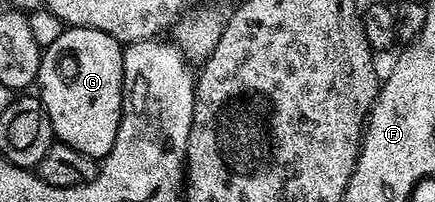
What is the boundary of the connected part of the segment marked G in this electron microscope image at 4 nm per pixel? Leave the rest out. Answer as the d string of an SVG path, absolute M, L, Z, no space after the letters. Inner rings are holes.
M66 27L65 31L59 37L59 41L51 41L49 47L44 48L41 53L41 64L39 65L39 73L35 84L36 90L39 92L41 104L45 107L47 117L51 117L51 125L53 126L54 136L60 142L71 145L71 149L79 149L79 153L87 153L92 159L102 160L109 150L115 145L115 137L119 133L119 121L121 120L121 90L123 89L123 61L125 60L125 52L123 44L115 37L111 37L107 33L103 33L99 29L91 29L90 27Z

